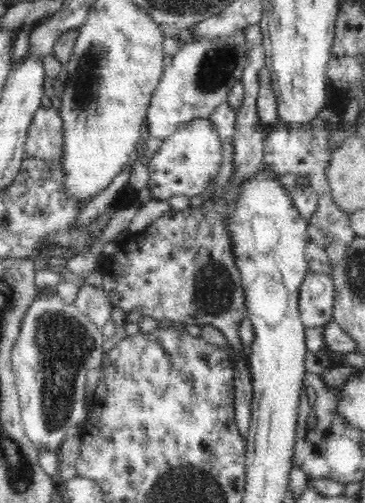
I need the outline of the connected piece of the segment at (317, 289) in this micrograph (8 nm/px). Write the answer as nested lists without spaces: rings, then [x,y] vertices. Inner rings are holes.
[[[308,272],[301,283],[299,314],[307,327],[319,327],[332,321],[334,286],[331,276]]]

